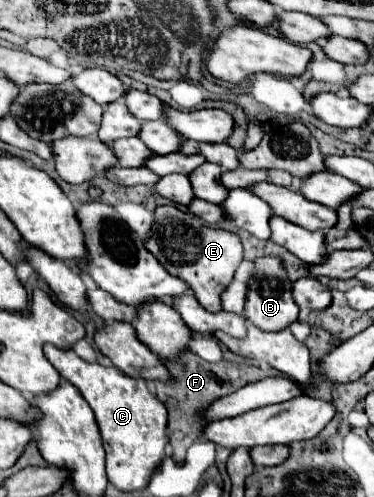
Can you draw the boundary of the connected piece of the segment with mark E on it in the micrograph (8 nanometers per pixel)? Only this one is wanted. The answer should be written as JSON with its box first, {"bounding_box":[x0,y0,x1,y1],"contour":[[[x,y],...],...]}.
{"bounding_box":[145,205,243,313],"contour":[[[161,205],[155,209],[153,233],[147,239],[145,247],[171,275],[191,285],[197,301],[209,313],[221,311],[221,293],[233,281],[235,269],[243,261],[243,247],[235,233],[205,227],[201,219],[195,219],[191,213],[181,211],[179,205]]]}

